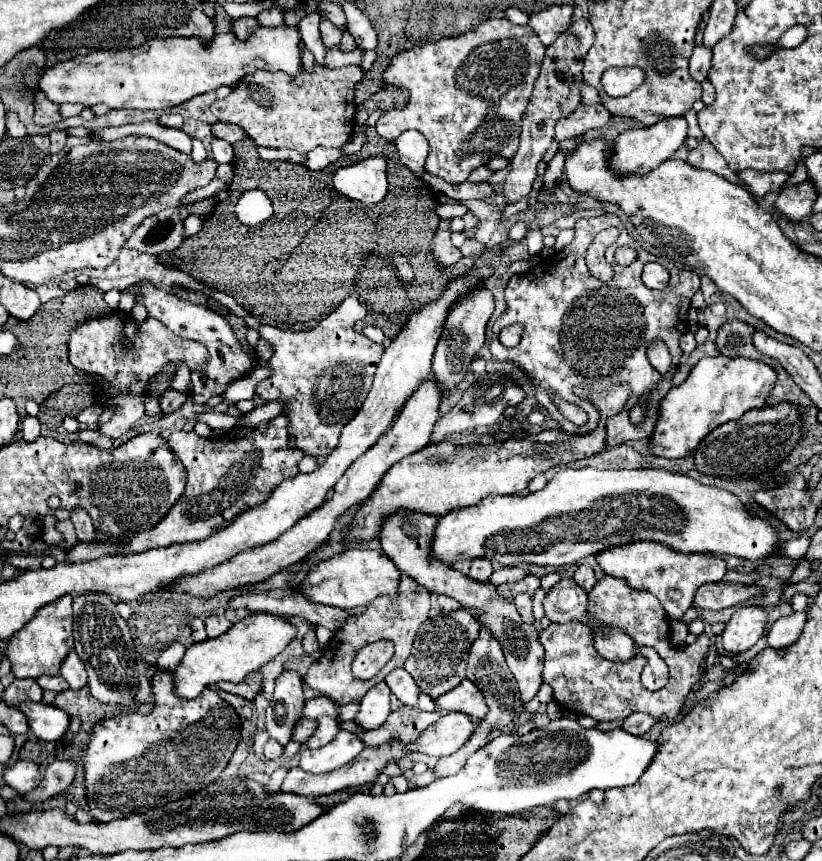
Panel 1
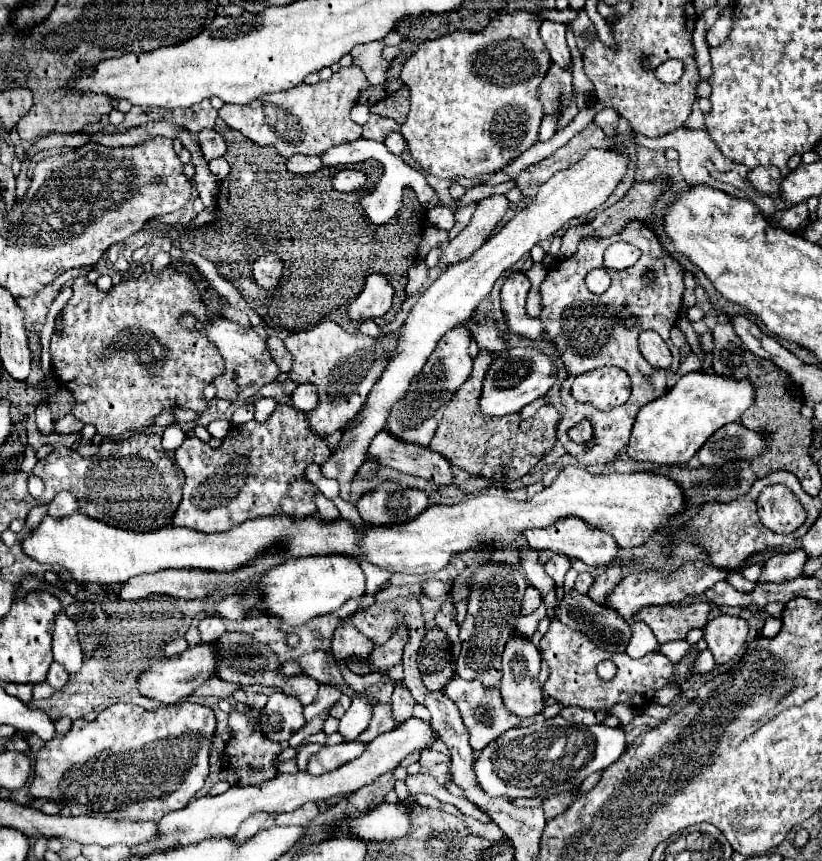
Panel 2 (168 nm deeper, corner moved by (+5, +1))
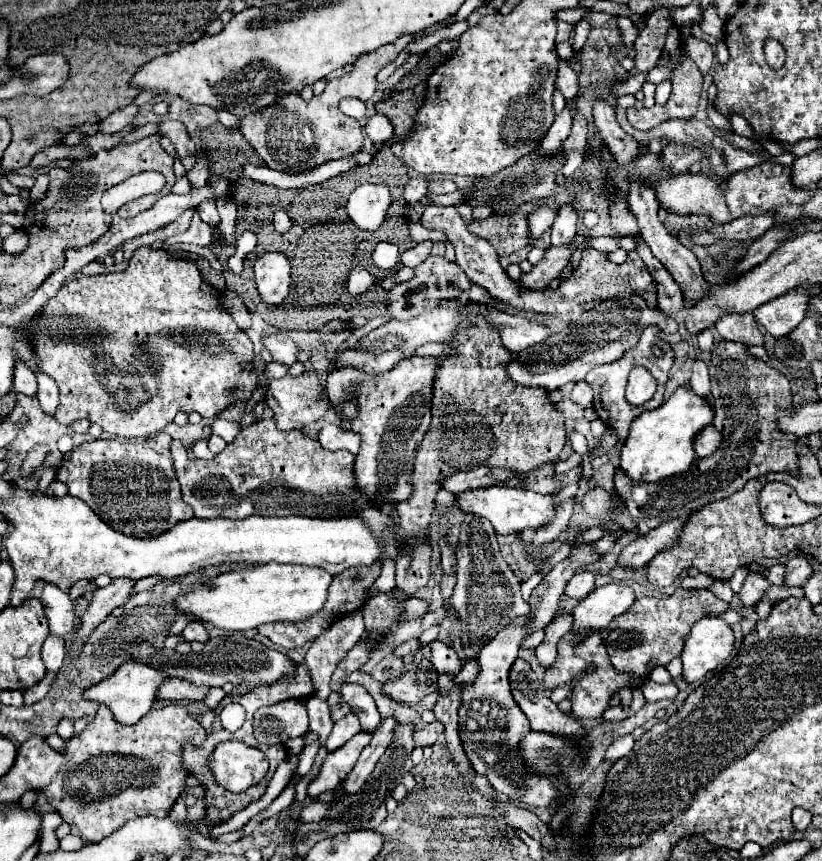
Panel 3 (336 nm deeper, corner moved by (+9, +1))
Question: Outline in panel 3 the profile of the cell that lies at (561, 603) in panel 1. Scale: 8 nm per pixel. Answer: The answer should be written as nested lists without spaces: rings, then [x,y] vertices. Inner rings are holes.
[[[677,589],[673,595],[663,599],[637,599],[623,615],[615,617],[609,627],[599,631],[599,635],[603,635],[603,643],[615,669],[633,673],[637,679],[643,679],[649,675],[649,661],[657,661],[657,665],[667,665],[671,659],[681,655],[685,637],[699,619],[707,615],[719,615],[727,609],[729,603],[717,599],[711,591]]]

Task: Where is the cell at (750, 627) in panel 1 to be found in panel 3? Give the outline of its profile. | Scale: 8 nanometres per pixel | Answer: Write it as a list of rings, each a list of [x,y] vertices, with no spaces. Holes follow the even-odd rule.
[[[703,617],[685,639],[683,679],[695,683],[715,671],[733,651],[733,629],[719,617]]]

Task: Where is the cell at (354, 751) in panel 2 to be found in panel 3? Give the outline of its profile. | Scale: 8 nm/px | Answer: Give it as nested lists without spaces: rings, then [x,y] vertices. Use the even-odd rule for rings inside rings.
[[[361,731],[351,741],[347,741],[343,747],[327,753],[327,757],[321,763],[319,775],[309,781],[307,795],[315,799],[321,793],[331,791],[333,787],[337,787],[347,777],[351,767],[355,767],[361,751],[367,747],[369,741],[371,741],[371,733]]]

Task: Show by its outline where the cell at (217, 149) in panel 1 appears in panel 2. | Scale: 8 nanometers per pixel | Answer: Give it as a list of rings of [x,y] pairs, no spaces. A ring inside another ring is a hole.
[[[219,157],[219,159],[215,159],[215,161],[209,163],[209,169],[217,175],[217,179],[225,179],[227,173],[229,173],[229,163],[223,157]]]

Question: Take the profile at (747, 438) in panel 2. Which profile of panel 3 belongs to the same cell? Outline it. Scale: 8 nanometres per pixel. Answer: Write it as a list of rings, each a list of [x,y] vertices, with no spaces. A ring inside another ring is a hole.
[[[713,425],[703,429],[701,435],[695,439],[695,453],[697,453],[697,457],[713,455],[719,449],[719,443],[721,443],[721,431],[717,431]]]

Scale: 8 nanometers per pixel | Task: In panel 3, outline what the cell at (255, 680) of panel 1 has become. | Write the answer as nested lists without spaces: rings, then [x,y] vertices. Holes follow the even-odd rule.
[[[167,679],[163,687],[159,689],[159,699],[179,701],[179,699],[191,699],[201,701],[211,691],[211,687],[195,687],[193,683],[187,683],[185,679]]]

